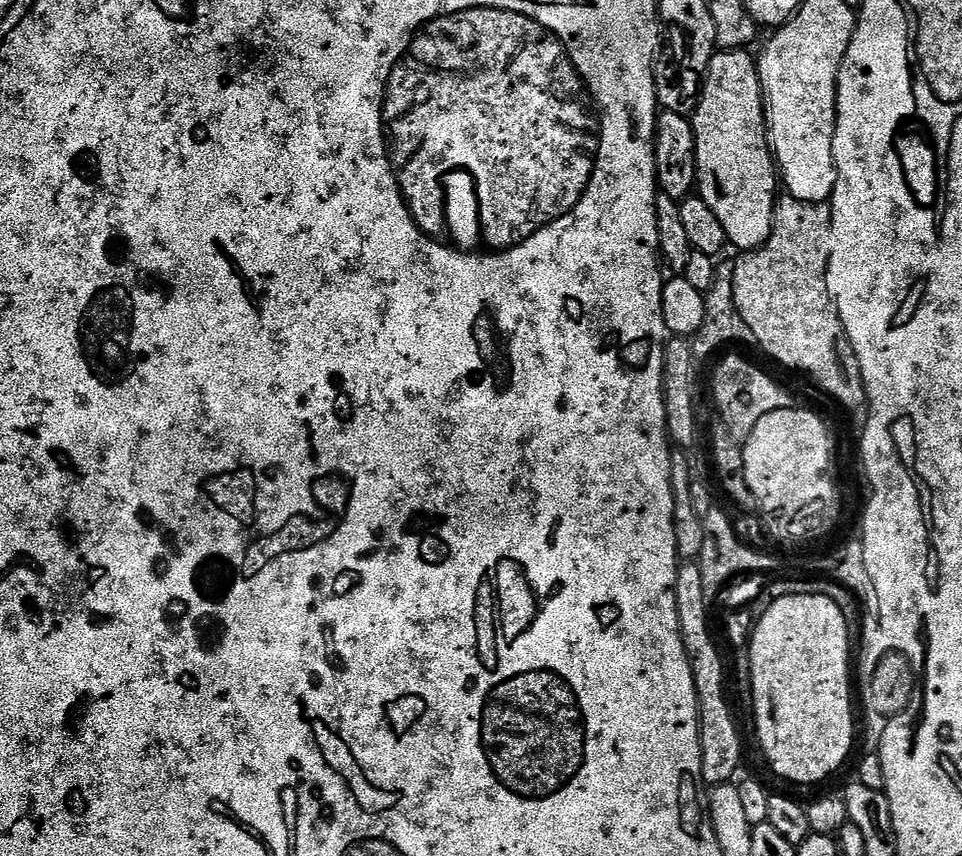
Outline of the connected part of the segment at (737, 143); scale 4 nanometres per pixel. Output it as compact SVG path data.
M720 50L708 67L708 77L696 111L692 113L692 129L696 139L696 188L698 194L714 210L726 238L741 253L761 248L772 233L772 212L778 199L778 169L768 146L768 125L764 123L764 91L760 88L760 69L748 50Z

